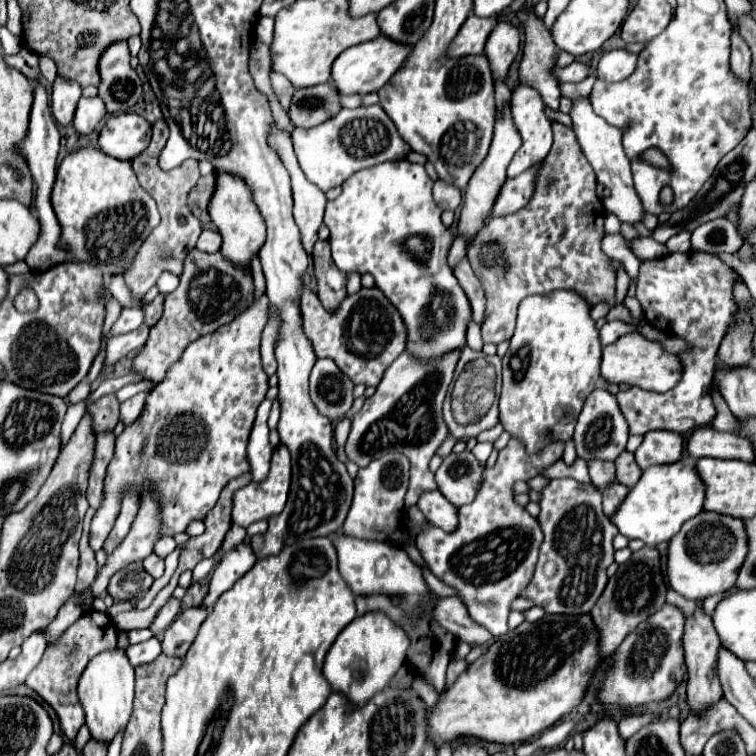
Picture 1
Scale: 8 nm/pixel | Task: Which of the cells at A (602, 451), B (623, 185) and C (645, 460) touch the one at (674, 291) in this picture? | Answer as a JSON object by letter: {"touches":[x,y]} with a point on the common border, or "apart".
{"A":{"touches":[622,414]},"B":"apart","C":{"touches":[662,430]}}

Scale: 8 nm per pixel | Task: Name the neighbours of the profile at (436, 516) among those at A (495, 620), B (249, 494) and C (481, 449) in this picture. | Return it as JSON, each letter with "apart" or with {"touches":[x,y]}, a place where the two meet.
{"A":{"touches":[443,527]},"B":"apart","C":"apart"}

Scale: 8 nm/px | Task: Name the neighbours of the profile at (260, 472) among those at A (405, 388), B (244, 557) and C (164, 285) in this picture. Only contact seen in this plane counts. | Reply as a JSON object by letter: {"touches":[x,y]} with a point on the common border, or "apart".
{"A":"apart","B":"apart","C":"apart"}

